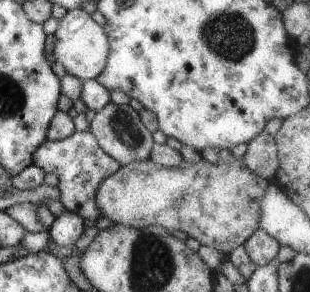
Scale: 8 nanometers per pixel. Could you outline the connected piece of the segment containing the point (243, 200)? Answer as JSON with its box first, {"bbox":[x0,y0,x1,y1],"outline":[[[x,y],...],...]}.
{"bbox":[96,157,269,255],"outline":[[[149,157],[121,166],[116,173],[97,185],[96,205],[100,208],[101,215],[111,219],[114,224],[138,229],[155,225],[169,232],[182,231],[188,237],[198,240],[200,245],[214,247],[227,255],[242,246],[260,228],[261,197],[268,186],[269,183],[263,177],[246,167],[244,160],[235,157],[223,164],[213,164],[204,159],[198,163],[186,163],[182,160],[171,168],[162,167]]]}

